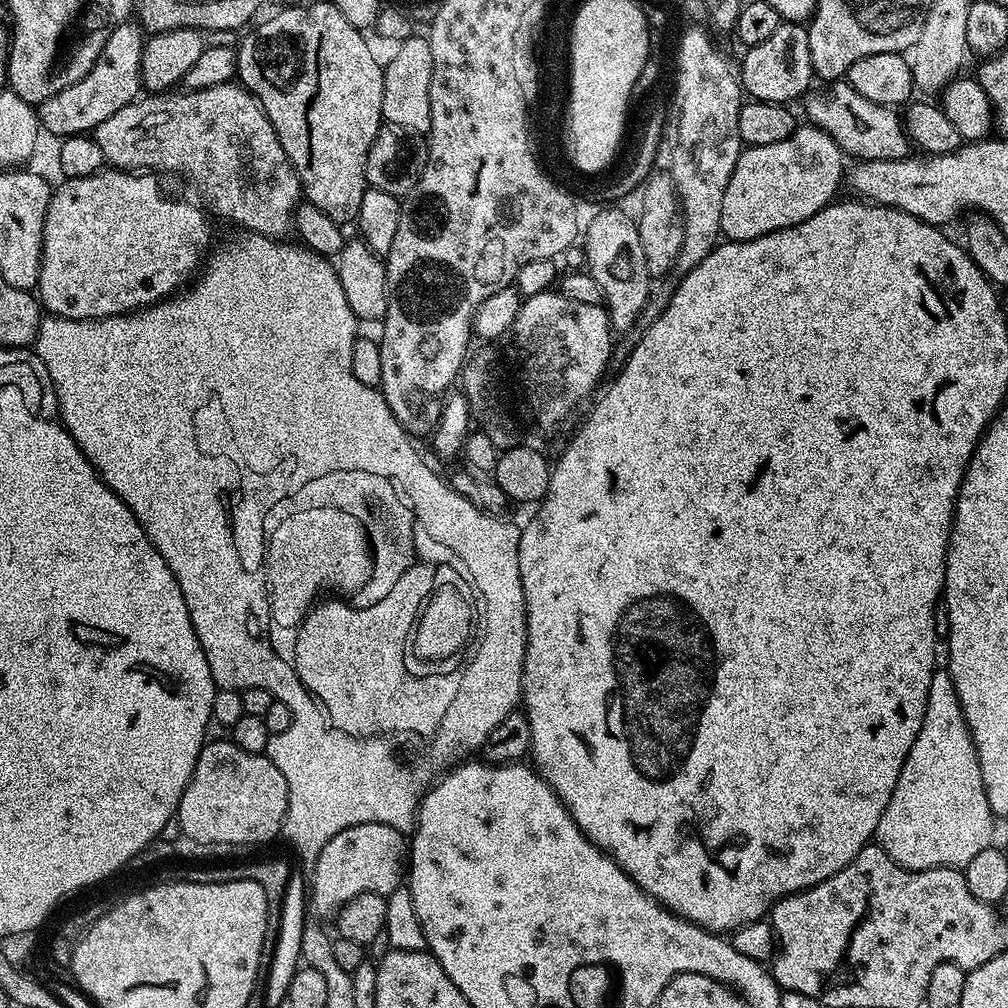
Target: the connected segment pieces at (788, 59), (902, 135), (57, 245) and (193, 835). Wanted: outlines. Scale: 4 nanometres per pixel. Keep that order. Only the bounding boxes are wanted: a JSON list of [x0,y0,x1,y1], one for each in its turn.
[[738,23,813,105],[803,80,910,160],[38,170,213,320],[178,739,288,844]]

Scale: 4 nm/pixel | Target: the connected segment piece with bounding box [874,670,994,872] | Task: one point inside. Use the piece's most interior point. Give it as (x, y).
(938, 817)

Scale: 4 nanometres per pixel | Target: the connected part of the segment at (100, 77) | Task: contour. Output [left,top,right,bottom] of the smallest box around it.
[38,23,146,138]

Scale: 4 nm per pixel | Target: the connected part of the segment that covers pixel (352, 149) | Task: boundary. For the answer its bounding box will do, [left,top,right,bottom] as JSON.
[236,2,385,225]

